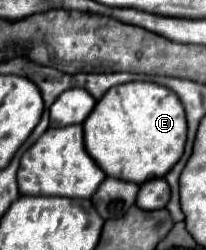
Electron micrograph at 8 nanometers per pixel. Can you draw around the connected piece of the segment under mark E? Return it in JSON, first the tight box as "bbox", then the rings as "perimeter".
{"bbox":[82,81,186,185],"perimeter":[[[134,81],[108,89],[82,127],[84,147],[96,165],[108,177],[136,185],[164,177],[184,153],[186,113],[174,91],[157,83]]]}

